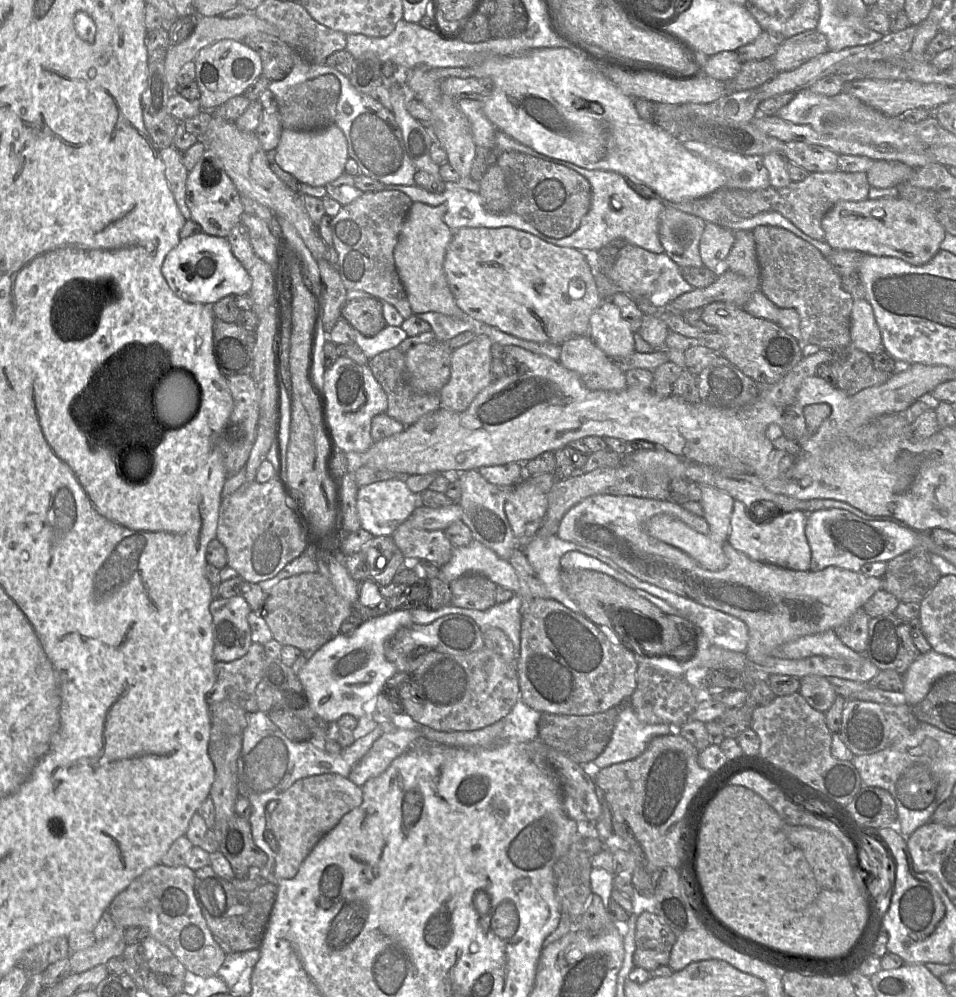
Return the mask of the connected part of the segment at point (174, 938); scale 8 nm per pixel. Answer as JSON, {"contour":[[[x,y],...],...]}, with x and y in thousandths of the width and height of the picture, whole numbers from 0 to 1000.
{"contour":[[[166,867],[154,872],[116,905],[113,914],[121,930],[130,933],[143,929],[174,948],[194,969],[211,981],[224,979],[232,969],[236,956],[224,942],[211,918],[204,894],[204,874],[195,870]]]}

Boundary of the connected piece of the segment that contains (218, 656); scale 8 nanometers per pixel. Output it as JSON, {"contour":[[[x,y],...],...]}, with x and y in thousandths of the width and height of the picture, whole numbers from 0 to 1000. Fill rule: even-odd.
{"contour":[[[251,597],[224,599],[219,612],[222,618],[223,659],[226,664],[241,664],[255,658],[263,646],[259,617],[264,613]]]}

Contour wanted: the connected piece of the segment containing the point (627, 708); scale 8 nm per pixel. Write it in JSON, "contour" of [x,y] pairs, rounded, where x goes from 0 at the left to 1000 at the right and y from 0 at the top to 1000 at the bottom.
{"contour":[[[659,706],[653,707],[633,752],[620,763],[607,767],[620,782],[628,771],[667,759],[683,739],[699,737],[704,733],[706,730],[701,726],[672,724]]]}

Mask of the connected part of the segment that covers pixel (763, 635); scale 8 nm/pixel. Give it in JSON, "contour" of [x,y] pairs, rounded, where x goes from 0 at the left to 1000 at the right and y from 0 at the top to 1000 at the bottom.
{"contour":[[[623,495],[614,498],[589,518],[582,537],[639,561],[668,582],[778,623],[786,636],[779,655],[788,664],[792,660],[806,658],[795,655],[798,648],[808,650],[815,645],[882,627],[925,588],[924,580],[877,569],[865,569],[858,573],[832,573],[793,564],[770,552],[763,543],[756,548],[759,569],[753,573],[741,572],[715,553],[676,534],[676,524],[687,516],[703,517],[729,534],[742,535],[742,526],[735,518],[727,517],[702,502]]]}

